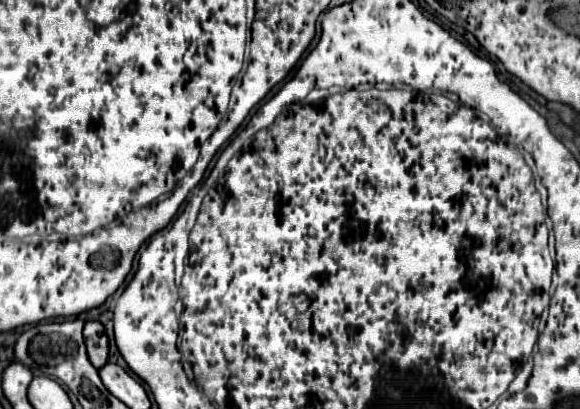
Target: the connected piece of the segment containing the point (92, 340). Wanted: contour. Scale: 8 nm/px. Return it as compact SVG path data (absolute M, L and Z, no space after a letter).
M87 322L85 330L83 330L83 336L85 336L87 354L89 354L91 364L95 368L105 366L105 362L109 358L109 340L105 336L103 326L99 322Z

